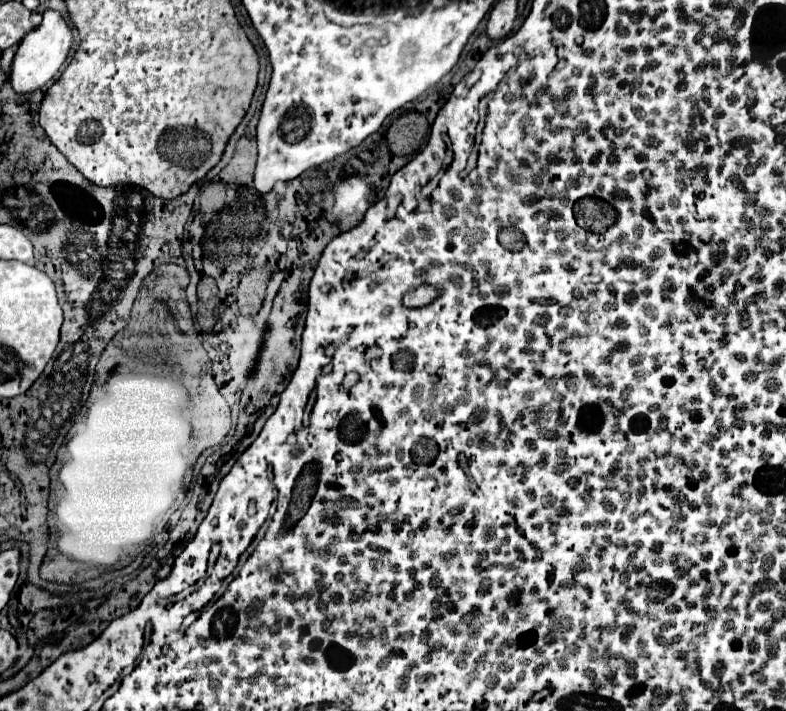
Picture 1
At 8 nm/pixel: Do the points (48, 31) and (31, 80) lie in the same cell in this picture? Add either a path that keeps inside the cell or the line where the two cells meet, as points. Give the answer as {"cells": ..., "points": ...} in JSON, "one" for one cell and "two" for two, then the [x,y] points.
{"cells":"one","points":[[51,56]]}

